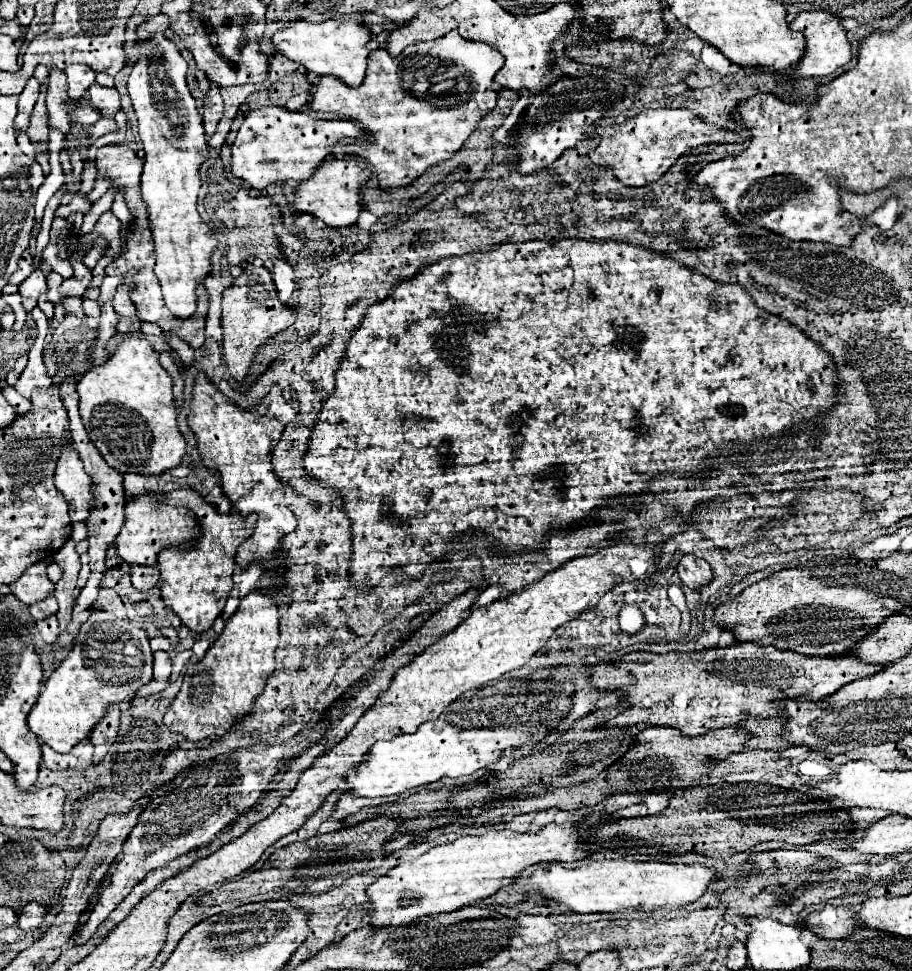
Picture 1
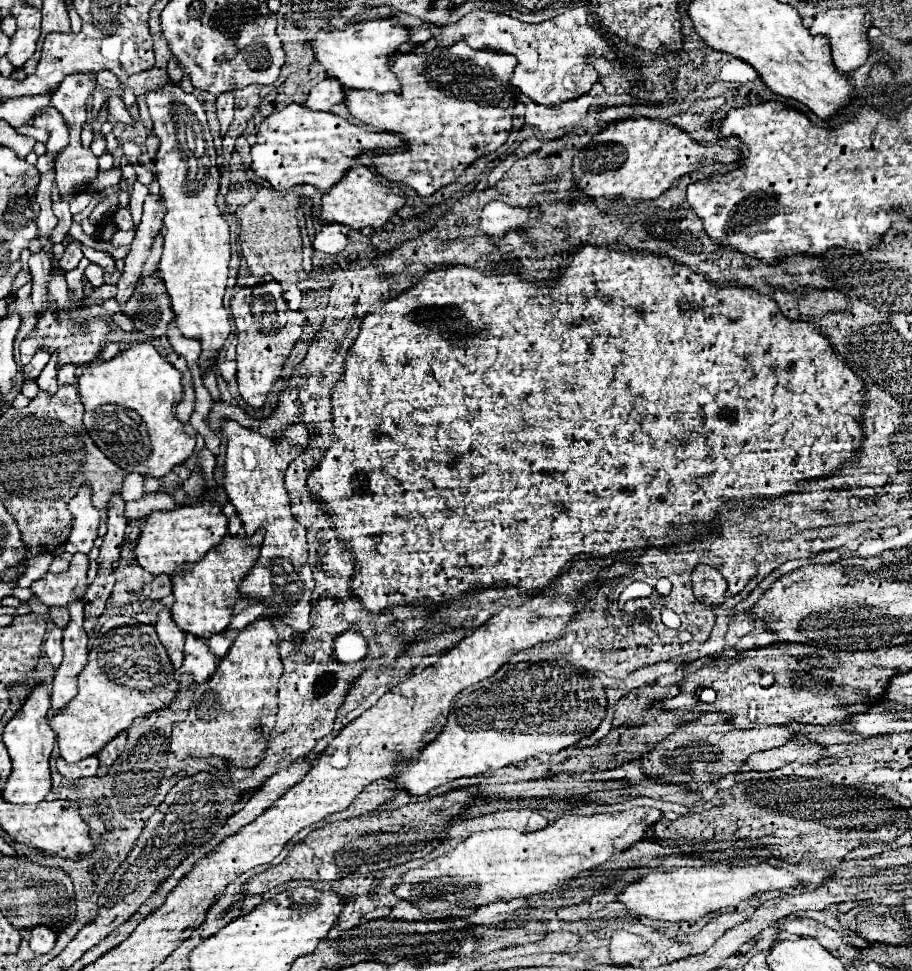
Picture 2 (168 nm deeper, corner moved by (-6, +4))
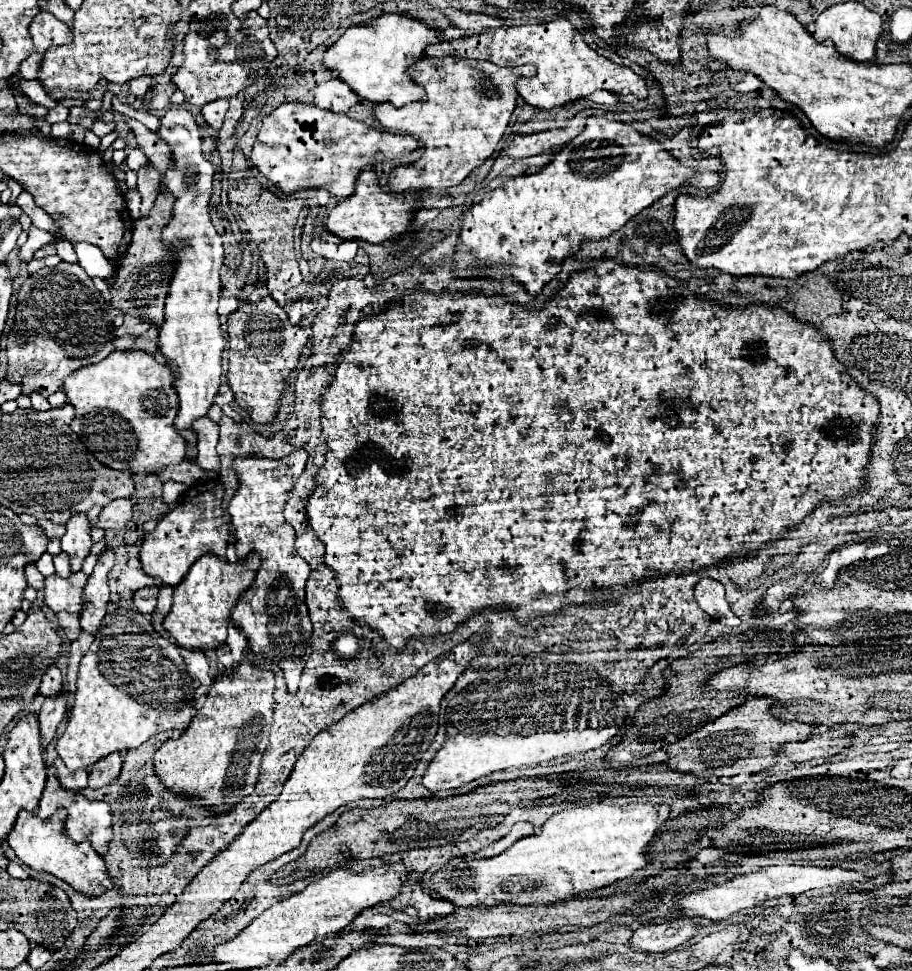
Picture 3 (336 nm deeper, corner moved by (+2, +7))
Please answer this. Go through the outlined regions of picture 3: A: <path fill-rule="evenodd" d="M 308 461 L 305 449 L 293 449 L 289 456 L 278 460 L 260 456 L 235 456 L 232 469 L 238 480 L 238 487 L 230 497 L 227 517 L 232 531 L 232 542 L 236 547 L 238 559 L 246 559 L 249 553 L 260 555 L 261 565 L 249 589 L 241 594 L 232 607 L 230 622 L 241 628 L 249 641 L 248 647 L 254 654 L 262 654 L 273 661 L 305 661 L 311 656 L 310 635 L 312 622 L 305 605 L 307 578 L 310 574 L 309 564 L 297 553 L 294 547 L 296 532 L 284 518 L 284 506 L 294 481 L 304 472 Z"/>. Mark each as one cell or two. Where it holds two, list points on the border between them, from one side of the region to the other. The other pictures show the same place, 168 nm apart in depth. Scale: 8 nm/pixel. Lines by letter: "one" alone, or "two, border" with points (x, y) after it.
A: one

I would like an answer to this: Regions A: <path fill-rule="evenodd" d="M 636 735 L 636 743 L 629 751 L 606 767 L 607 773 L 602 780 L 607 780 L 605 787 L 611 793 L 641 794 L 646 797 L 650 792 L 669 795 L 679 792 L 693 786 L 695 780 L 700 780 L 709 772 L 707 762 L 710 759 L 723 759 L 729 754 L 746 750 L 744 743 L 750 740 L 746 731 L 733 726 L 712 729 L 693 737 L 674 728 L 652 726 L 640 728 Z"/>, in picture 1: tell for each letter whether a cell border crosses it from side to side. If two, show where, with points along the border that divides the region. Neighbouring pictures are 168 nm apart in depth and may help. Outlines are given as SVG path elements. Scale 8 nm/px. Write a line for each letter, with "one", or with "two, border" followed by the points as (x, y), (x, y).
A: one

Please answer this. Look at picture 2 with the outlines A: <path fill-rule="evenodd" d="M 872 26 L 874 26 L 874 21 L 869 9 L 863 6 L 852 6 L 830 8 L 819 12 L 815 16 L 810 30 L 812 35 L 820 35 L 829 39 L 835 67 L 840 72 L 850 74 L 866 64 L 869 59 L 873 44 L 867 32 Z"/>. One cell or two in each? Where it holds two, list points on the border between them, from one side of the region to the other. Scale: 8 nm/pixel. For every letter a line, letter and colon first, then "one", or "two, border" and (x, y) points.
A: one

